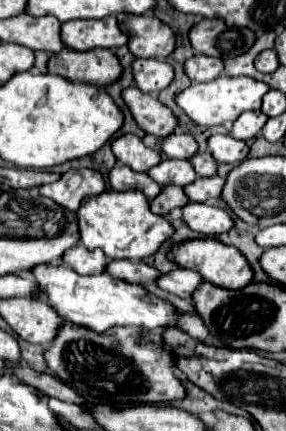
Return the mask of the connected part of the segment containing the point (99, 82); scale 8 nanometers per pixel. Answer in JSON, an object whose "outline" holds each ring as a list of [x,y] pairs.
{"outline":[[[65,48],[51,58],[49,70],[71,82],[89,82],[95,86],[109,86],[123,74],[117,54],[107,48],[95,48],[87,52]]]}

